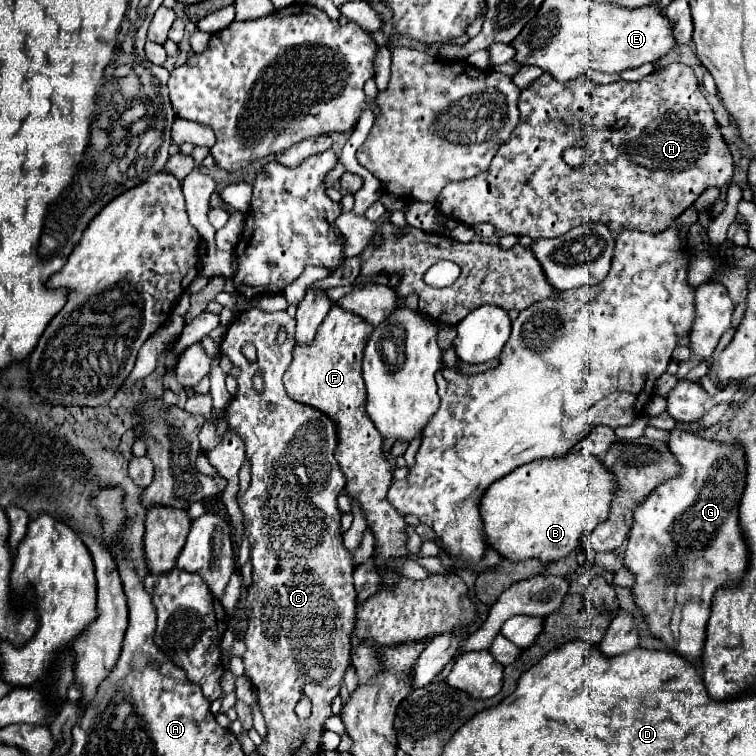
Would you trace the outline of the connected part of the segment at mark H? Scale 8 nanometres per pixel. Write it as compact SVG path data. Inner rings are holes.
M669 64L665 68L655 68L645 80L641 82L611 82L611 84L595 84L589 76L579 76L579 78L573 78L569 82L557 82L551 74L543 74L541 78L535 80L535 84L529 84L525 90L521 90L521 96L519 96L519 112L521 112L521 124L513 130L513 136L499 148L497 156L493 158L491 166L487 172L481 172L481 176L473 176L469 180L463 180L463 182L449 182L443 190L441 190L441 200L437 196L437 208L441 208L441 212L453 220L459 220L467 226L475 226L475 224L481 224L481 222L491 222L495 224L499 236L503 234L515 234L515 236L521 236L521 234L527 234L531 236L533 240L537 238L557 238L557 236L563 236L567 230L571 230L573 226L579 226L579 224L585 224L585 222L601 222L605 224L613 234L619 234L623 230L639 230L639 232L647 232L647 234L659 234L663 232L665 228L669 228L689 206L693 206L693 202L711 186L715 188L723 188L723 186L729 186L733 182L733 156L731 156L731 150L729 146L725 144L723 136L721 136L721 130L717 128L717 120L715 120L715 114L707 102L707 98L703 96L703 92L699 90L699 84L697 84L697 78L693 74L693 70L687 66L687 64ZM619 118L625 118L625 126L619 130L619 132L613 132L611 126L615 124L615 120ZM571 146L583 146L587 148L589 156L585 160L583 166L567 166L561 158L563 150L565 148L571 148Z

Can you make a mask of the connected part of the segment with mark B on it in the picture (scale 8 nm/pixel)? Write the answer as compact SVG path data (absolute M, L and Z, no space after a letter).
M569 450L565 456L559 458L533 460L525 466L519 466L509 476L497 480L497 484L493 484L493 488L489 488L489 492L485 494L485 500L481 500L481 516L485 524L487 544L499 550L503 556L509 556L511 560L539 558L543 562L557 562L577 548L583 534L593 532L597 524L607 520L617 490L617 478L593 454Z

